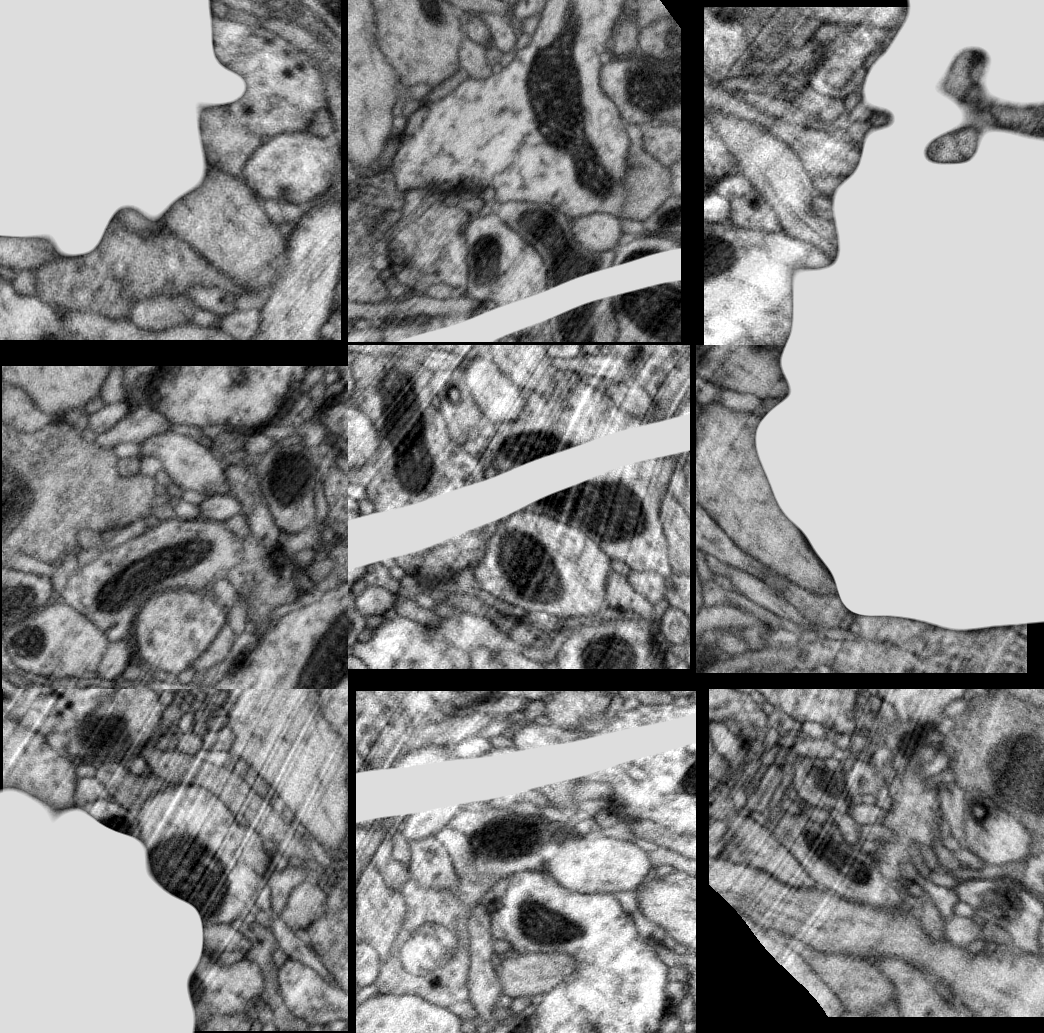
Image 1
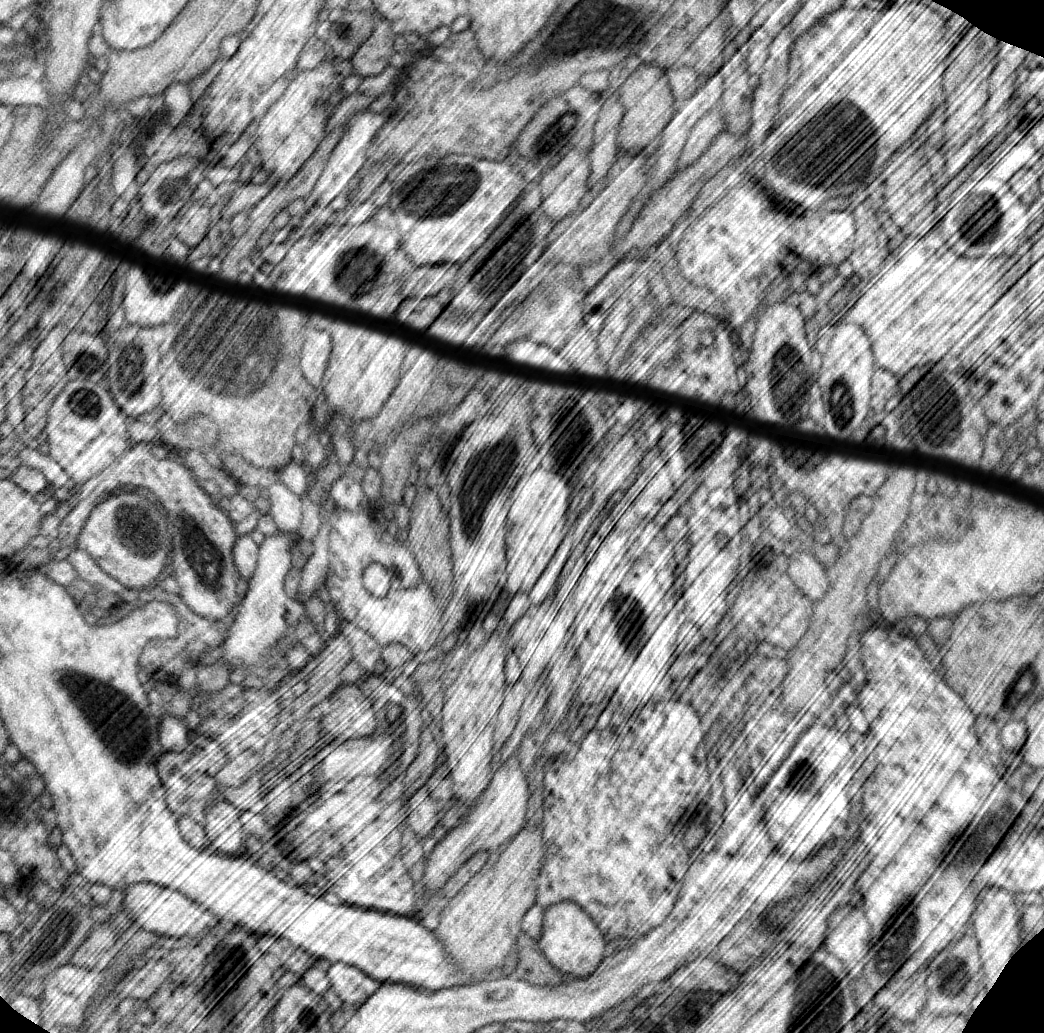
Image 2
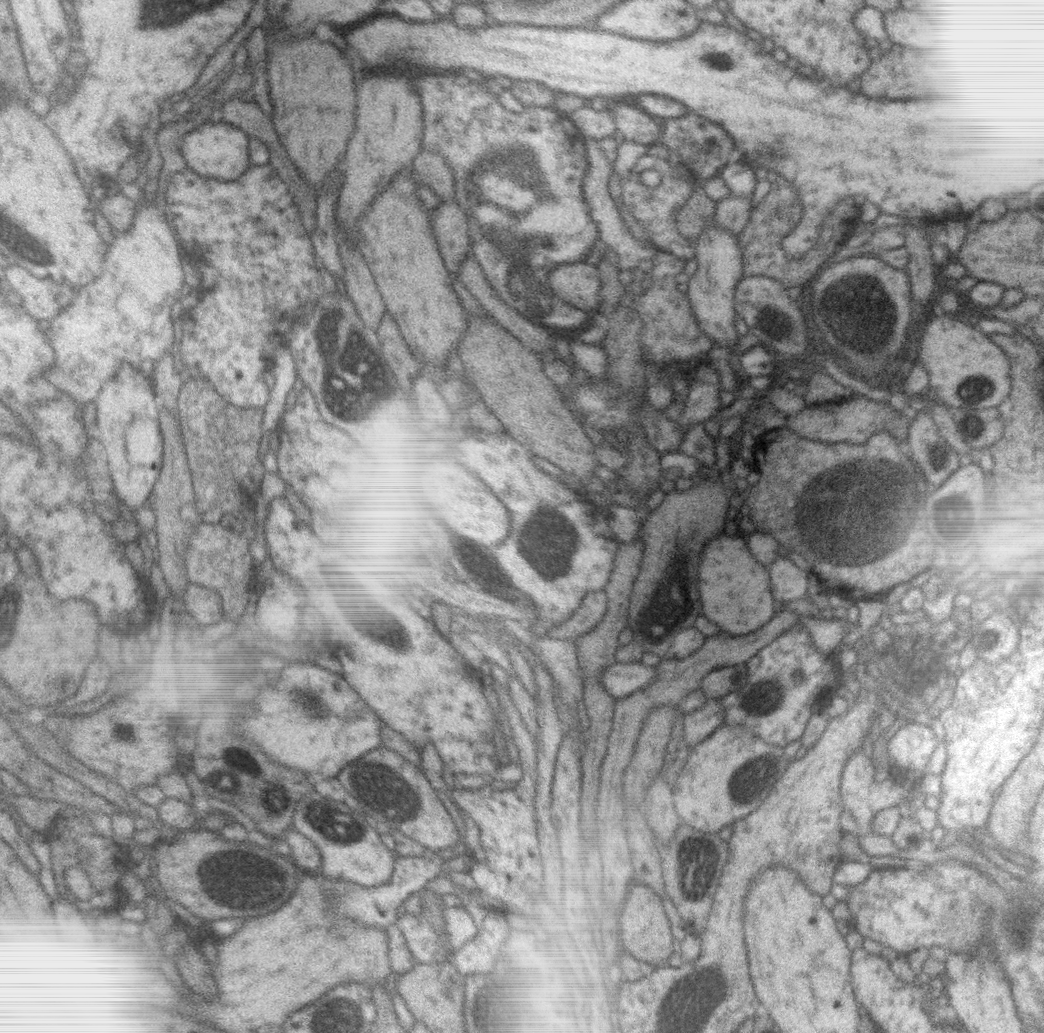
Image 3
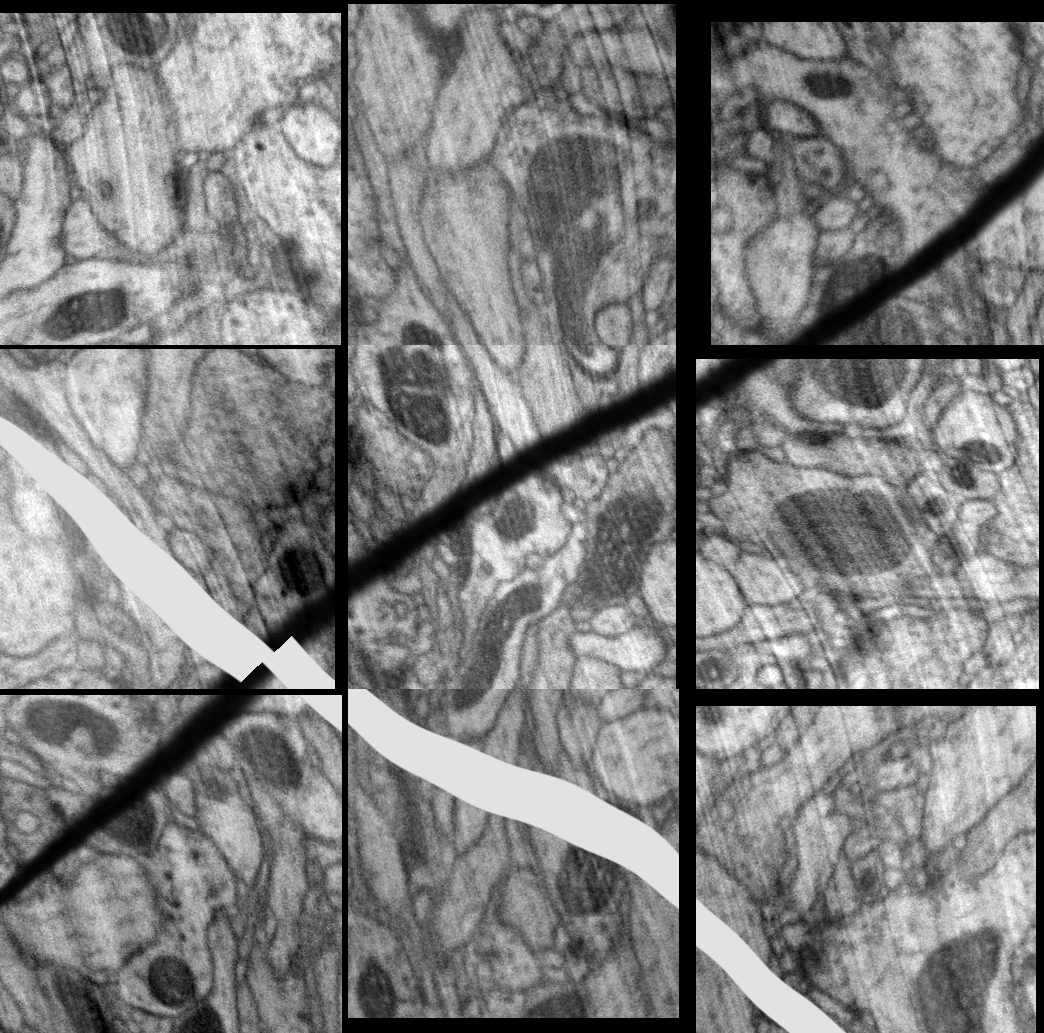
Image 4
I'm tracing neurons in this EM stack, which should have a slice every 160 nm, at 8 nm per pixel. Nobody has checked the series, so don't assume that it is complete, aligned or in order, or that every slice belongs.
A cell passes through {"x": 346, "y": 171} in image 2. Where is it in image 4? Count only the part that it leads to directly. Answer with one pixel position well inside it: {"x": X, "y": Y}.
{"x": 821, "y": 835}

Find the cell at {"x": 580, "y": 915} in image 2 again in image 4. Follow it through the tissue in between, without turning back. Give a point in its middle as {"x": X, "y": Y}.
{"x": 314, "y": 135}

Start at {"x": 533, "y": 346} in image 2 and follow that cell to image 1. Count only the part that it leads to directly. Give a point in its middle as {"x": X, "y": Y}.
{"x": 427, "y": 817}

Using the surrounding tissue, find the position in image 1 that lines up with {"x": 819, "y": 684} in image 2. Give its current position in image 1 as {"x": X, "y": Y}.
{"x": 416, "y": 215}

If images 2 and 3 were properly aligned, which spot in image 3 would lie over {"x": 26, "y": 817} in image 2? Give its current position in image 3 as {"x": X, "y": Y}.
{"x": 800, "y": 29}

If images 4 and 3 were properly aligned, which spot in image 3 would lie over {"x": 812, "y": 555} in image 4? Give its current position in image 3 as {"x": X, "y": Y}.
{"x": 831, "y": 544}

